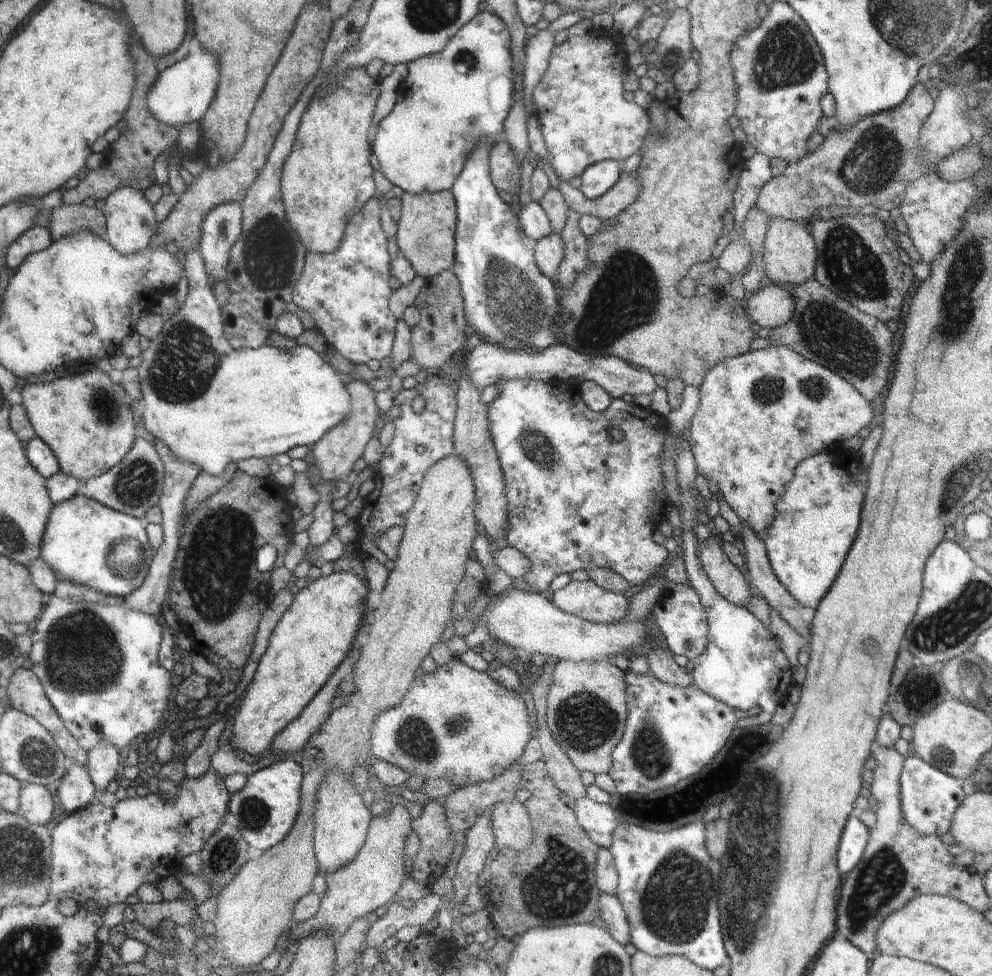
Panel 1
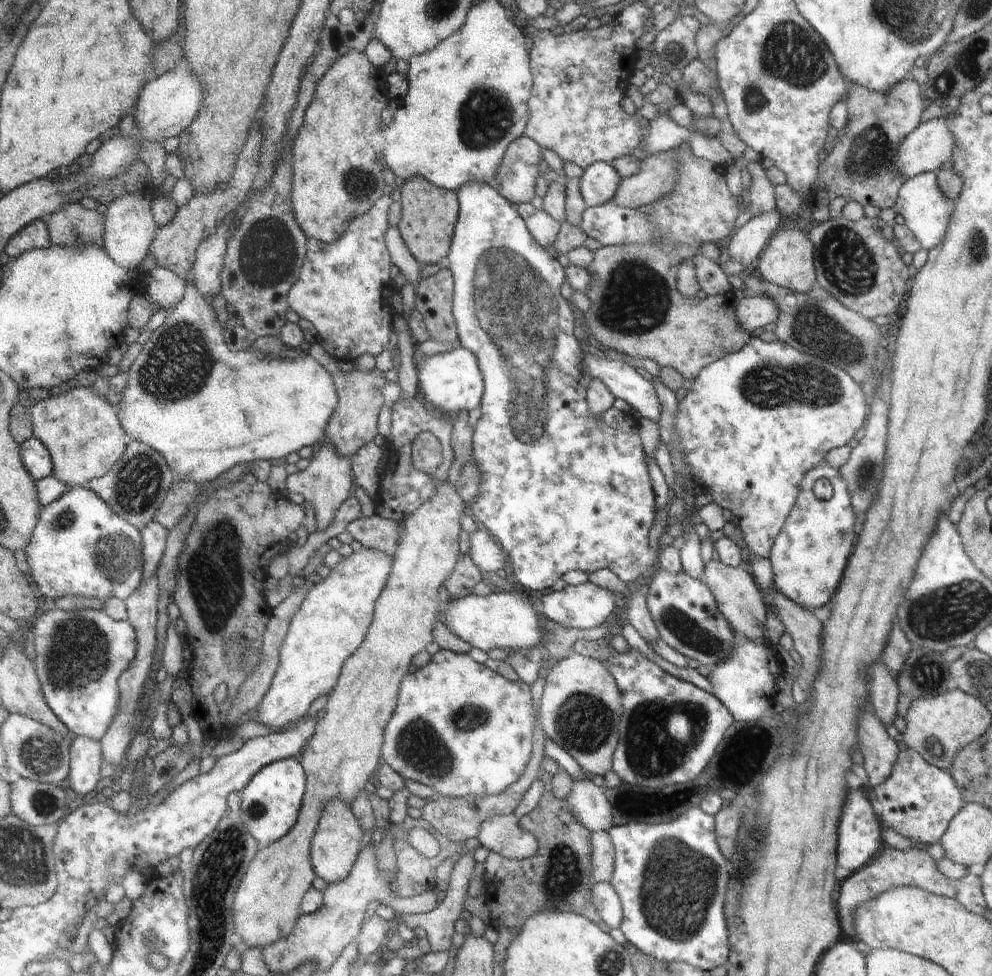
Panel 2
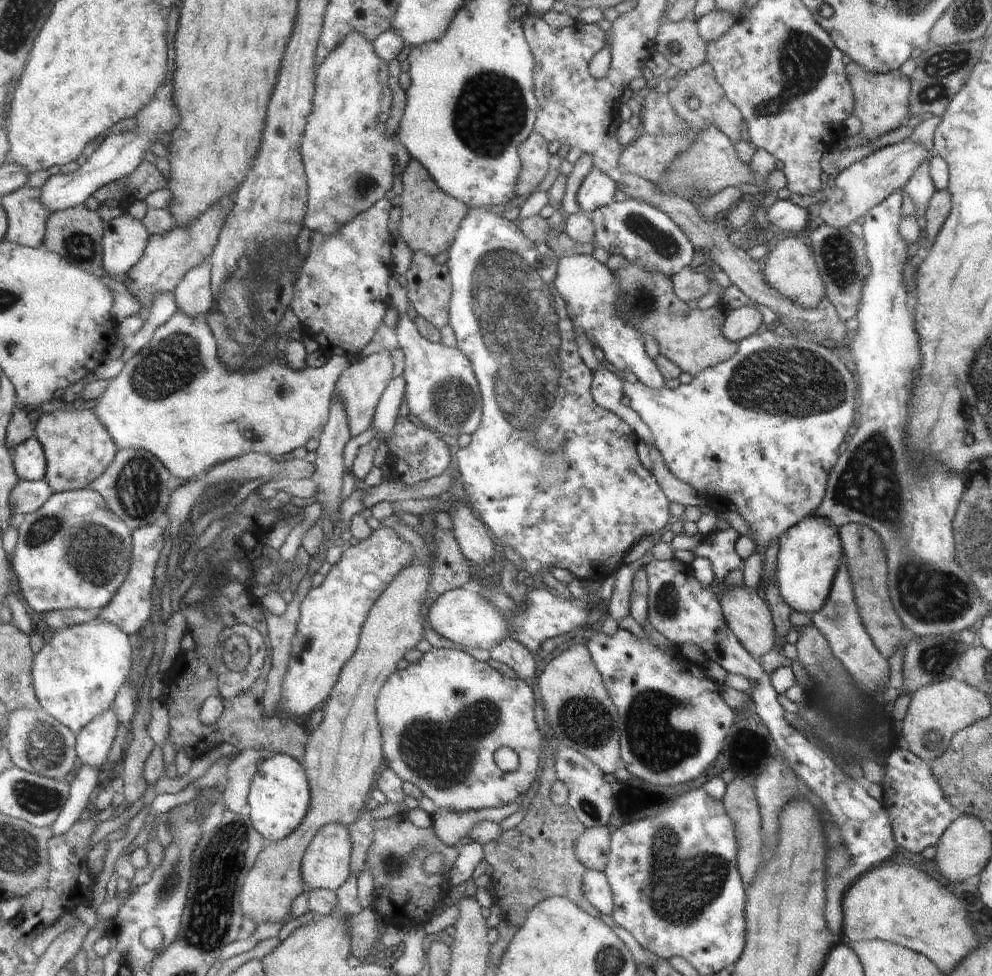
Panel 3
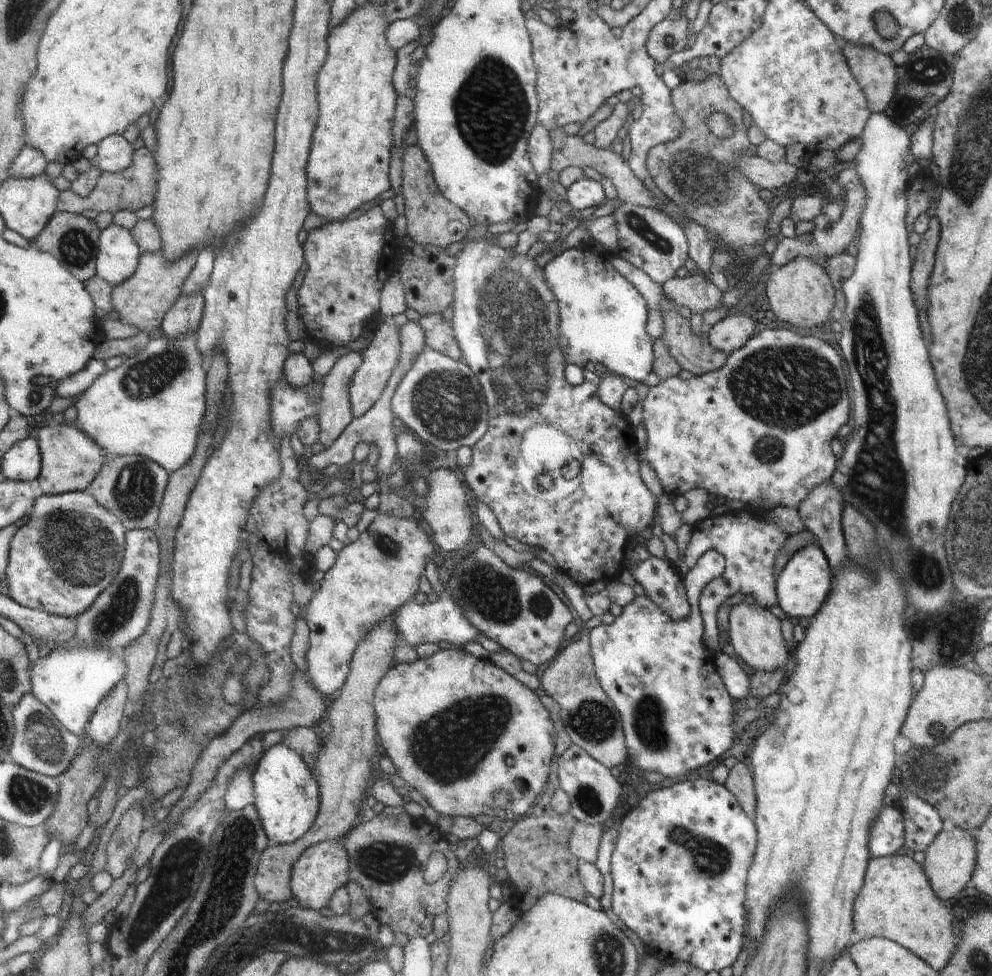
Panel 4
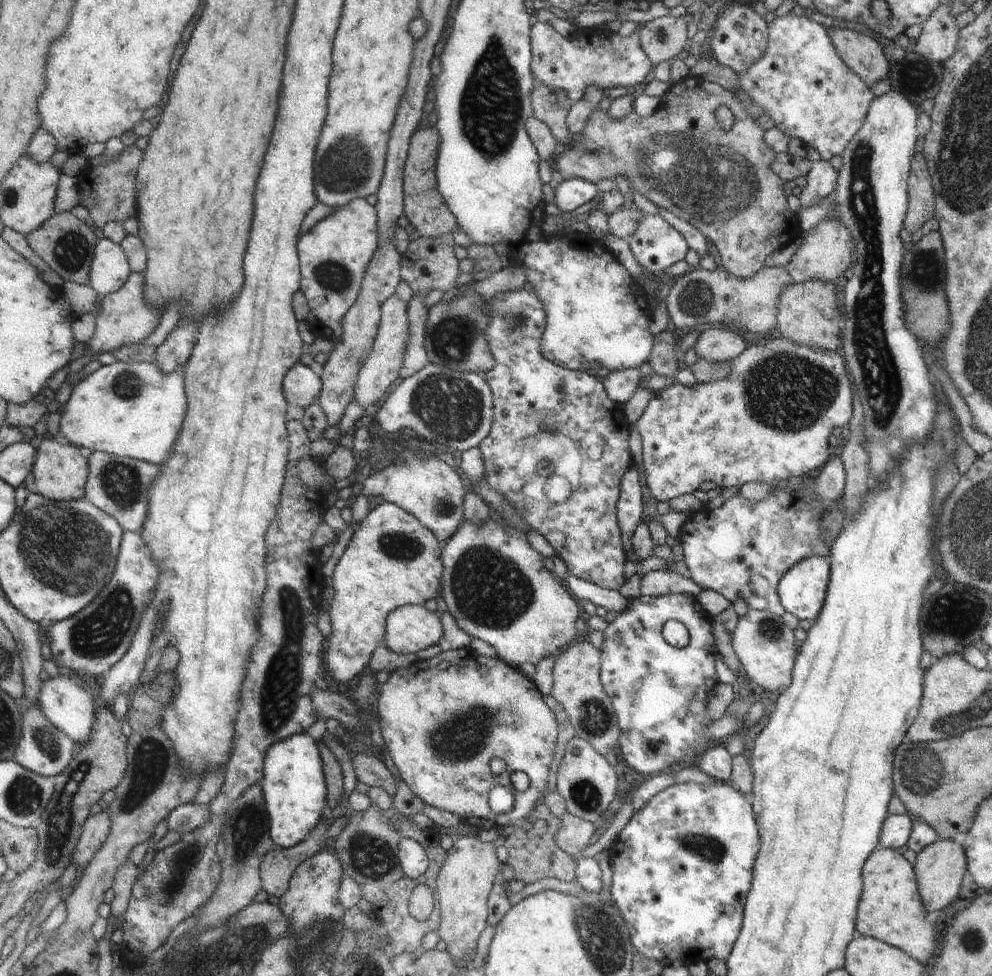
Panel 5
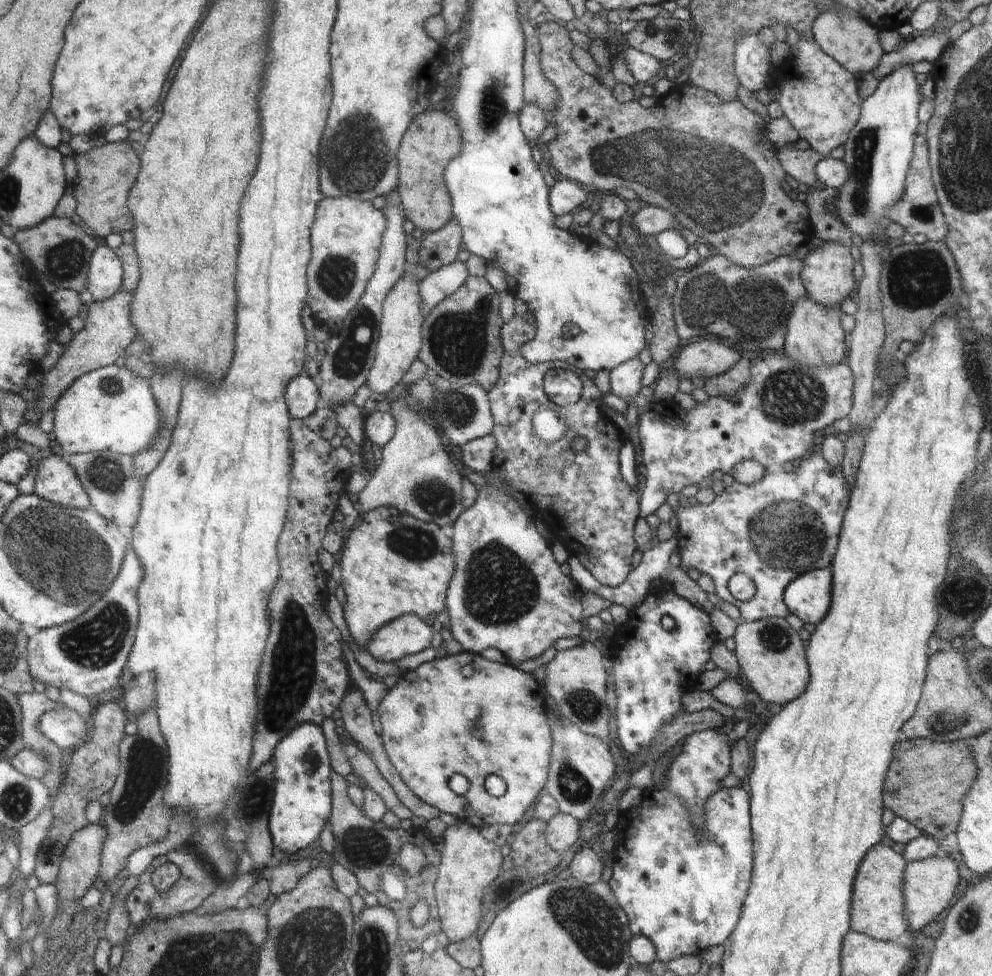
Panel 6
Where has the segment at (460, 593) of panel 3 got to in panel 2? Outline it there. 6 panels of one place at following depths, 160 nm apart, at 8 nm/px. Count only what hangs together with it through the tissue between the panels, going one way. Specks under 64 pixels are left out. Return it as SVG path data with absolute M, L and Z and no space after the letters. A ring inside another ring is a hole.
M494 590L485 597L475 593L446 602L444 616L447 627L460 636L464 642L484 652L493 648L520 648L529 653L531 648L541 646L540 629L538 626L537 611L533 609L521 592Z

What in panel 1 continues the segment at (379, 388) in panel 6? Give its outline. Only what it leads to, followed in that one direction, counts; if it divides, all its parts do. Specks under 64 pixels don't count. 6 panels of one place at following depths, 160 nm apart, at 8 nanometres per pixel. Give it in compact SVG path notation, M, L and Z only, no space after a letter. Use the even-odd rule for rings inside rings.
M350 380L348 394L351 395L352 410L344 422L340 422L335 429L327 433L316 445L311 448L310 463L318 468L320 478L324 482L336 482L344 480L344 476L352 470L354 462L366 452L366 444L374 434L376 422L378 422L378 408L374 404L374 392L364 384L364 381Z

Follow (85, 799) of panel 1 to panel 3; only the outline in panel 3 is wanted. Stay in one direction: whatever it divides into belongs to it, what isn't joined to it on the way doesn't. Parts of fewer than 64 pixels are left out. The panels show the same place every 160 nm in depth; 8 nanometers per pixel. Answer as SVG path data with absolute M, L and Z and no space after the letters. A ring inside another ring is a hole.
M112 708L82 730L77 736L77 751L83 765L101 769L108 766L108 754L118 738L120 723L118 712Z

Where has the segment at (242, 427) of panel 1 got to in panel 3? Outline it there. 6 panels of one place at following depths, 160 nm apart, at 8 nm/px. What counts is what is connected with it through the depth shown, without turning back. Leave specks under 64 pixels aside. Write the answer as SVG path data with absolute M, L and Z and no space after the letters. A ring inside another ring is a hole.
M182 308L174 314L171 320L168 320L164 326L162 326L152 338L152 342L142 350L137 356L134 356L126 366L126 370L116 378L112 380L110 388L106 390L106 394L97 401L96 414L100 420L104 420L102 424L108 426L108 430L112 432L114 440L120 444L120 449L136 448L150 450L152 454L156 454L166 467L172 472L180 482L192 481L200 478L200 474L206 474L208 470L214 468L216 464L222 464L238 458L248 452L256 452L258 454L272 454L278 458L285 458L292 455L293 451L301 446L306 446L312 439L321 440L323 431L327 427L327 422L330 420L332 394L334 394L334 384L338 384L340 376L344 373L344 370L350 366L351 359L340 355L333 355L329 358L328 363L324 364L322 368L305 367L302 370L294 370L286 364L267 364L263 368L258 370L250 370L246 374L242 372L226 372L224 368L224 362L218 354L218 346L216 340L214 340L214 334L208 326L208 322L205 318L194 318L190 314L186 314Z

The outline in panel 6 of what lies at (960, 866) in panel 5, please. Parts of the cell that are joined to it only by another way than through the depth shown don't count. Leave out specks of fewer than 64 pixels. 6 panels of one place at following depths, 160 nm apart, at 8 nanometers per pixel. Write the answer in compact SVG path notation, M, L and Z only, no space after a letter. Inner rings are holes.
M946 853L937 858L910 862L903 880L904 916L908 918L908 928L920 930L926 924L930 924L952 902L956 884L958 884L958 868Z

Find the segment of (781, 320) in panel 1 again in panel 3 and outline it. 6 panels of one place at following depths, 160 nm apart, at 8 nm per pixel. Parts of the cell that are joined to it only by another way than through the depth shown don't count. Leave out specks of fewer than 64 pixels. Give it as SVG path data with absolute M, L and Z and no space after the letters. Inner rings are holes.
M748 305L736 310L730 309L723 334L730 342L740 343L756 333L763 324L763 316L756 306Z

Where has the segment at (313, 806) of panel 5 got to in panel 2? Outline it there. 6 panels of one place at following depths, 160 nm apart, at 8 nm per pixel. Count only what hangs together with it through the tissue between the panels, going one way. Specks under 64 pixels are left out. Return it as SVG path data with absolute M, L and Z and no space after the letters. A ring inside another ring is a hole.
M294 757L274 761L263 766L248 781L246 788L239 792L241 797L239 820L244 823L256 842L267 846L286 836L294 828L305 796L304 786L307 786L307 776L304 776L304 771L300 762Z

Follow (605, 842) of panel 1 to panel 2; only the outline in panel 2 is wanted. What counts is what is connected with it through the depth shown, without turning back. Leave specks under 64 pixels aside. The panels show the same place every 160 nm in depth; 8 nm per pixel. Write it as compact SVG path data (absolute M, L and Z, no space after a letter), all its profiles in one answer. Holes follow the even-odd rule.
M588 776L574 782L567 796L571 810L580 823L591 832L607 831L612 826L612 812L604 792L588 780Z

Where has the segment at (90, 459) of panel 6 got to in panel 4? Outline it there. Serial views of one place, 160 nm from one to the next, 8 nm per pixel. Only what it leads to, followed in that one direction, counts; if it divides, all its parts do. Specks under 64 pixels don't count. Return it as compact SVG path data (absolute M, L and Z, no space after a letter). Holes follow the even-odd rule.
M107 453L99 477L92 483L92 493L101 505L108 507L132 529L153 529L159 525L163 502L171 482L171 474L159 462L144 455Z

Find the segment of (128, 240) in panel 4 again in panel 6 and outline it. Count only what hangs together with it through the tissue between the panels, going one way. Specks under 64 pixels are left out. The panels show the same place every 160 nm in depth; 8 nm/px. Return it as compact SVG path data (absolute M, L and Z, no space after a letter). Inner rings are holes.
M100 246L91 264L89 290L95 301L110 300L124 289L126 268L116 250Z

